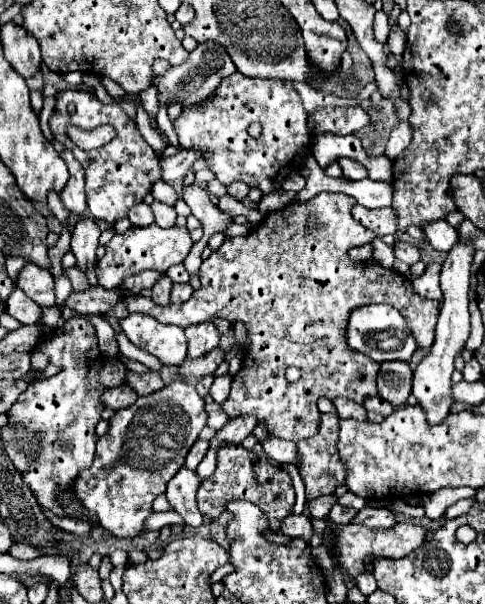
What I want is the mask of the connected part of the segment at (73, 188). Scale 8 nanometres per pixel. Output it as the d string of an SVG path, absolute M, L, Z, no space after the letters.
M65 149L60 156L65 161L70 174L65 189L61 191L61 201L63 201L63 205L65 205L71 213L83 215L85 209L87 209L84 170L70 150Z

